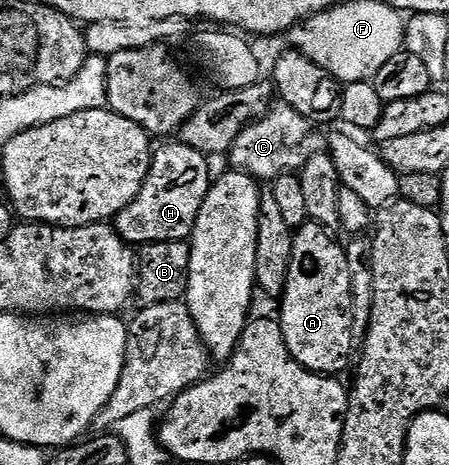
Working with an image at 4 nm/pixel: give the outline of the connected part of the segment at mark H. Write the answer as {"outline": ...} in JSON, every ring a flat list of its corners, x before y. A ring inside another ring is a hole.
{"outline":[[173,140,170,146,161,146,152,151,149,171,131,204,117,213,115,229,124,242,140,248,146,242,184,242,192,235,195,220,199,216,199,208,203,208,203,200,211,185,209,178,210,159,206,155,195,152,195,148,187,148,180,140]]}

